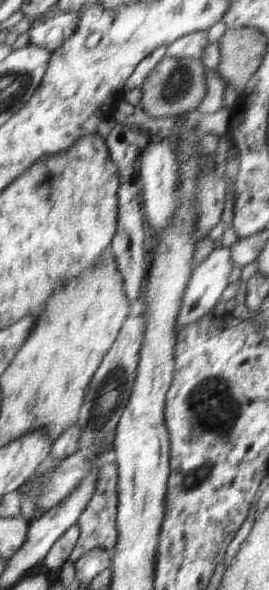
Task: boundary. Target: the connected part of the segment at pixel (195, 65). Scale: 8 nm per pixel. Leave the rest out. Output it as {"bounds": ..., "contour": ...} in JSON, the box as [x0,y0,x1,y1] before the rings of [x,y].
{"bounds":[141,56,206,119],"contour":[[[165,56],[141,86],[141,110],[152,119],[195,112],[206,96],[206,69],[198,58]]]}

